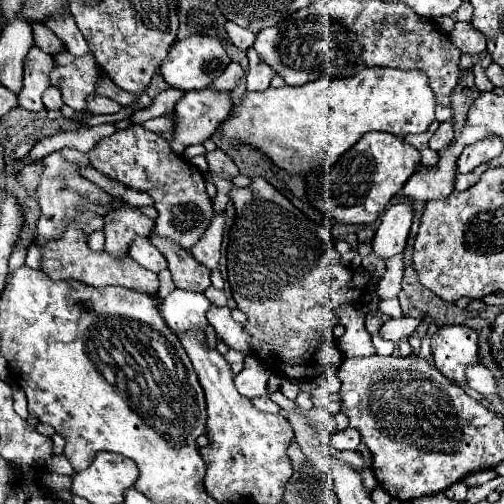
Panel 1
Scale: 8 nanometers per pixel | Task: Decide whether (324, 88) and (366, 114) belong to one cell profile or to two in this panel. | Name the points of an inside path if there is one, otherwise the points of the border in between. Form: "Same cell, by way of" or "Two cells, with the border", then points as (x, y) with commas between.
Same cell, by way of (347, 97)

